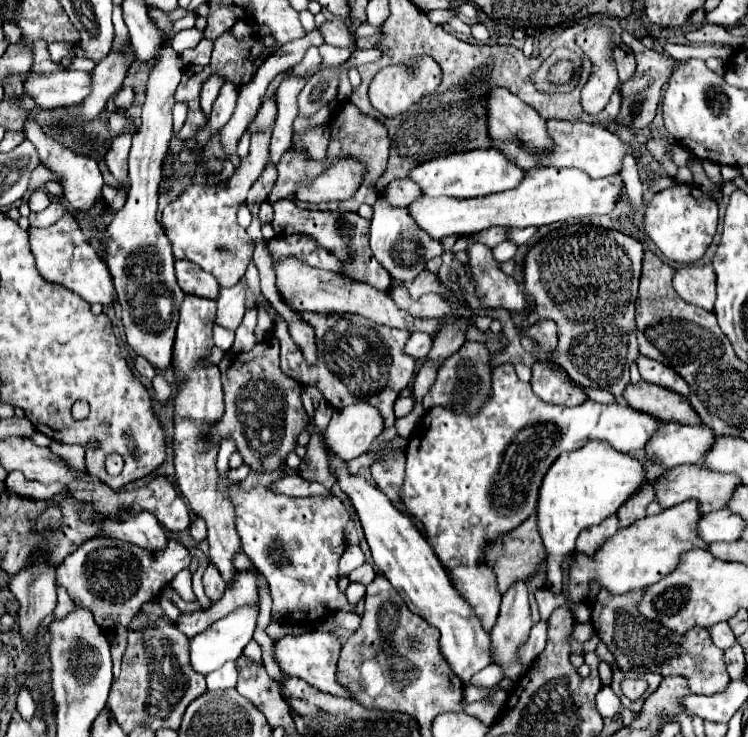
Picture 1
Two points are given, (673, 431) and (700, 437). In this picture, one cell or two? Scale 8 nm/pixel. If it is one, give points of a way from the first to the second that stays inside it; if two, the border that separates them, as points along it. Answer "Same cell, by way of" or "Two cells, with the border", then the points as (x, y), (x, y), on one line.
Same cell, by way of (685, 433)

